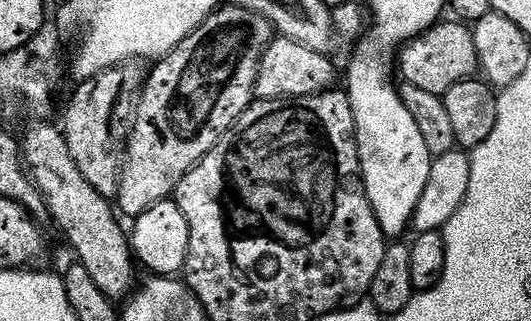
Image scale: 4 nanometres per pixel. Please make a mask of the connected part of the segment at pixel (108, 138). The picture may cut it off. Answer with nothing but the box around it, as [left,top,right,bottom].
[63,66,125,200]

